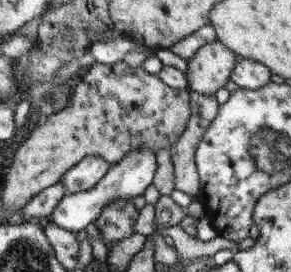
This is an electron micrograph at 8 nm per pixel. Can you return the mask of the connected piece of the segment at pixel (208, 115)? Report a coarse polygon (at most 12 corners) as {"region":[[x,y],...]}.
{"region":[[214,94],[190,96],[182,136],[170,146],[174,190],[198,196],[194,148],[218,114]]}

